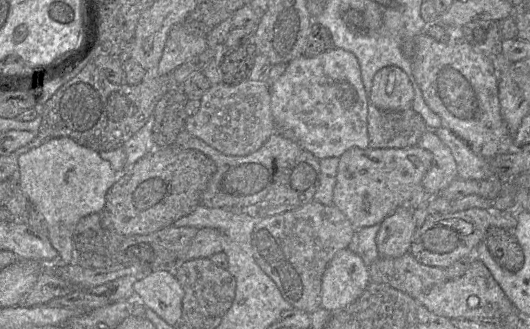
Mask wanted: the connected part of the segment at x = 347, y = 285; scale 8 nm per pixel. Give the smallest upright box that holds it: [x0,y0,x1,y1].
[321,248,369,312]

